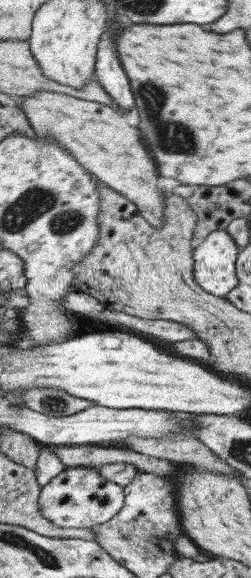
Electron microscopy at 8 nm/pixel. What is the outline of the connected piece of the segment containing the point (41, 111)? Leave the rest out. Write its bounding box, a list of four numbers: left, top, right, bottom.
[17,91,165,228]

